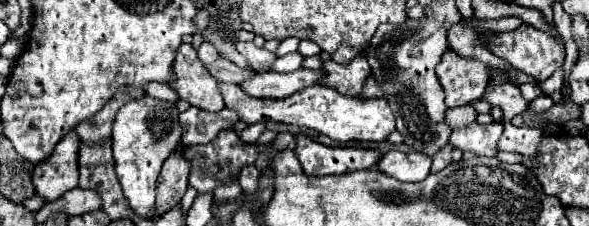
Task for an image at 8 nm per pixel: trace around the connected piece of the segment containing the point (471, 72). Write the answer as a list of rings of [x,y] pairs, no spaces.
[[[446,49],[436,67],[439,82],[445,93],[445,105],[457,107],[479,99],[489,81],[485,69],[485,63],[461,57],[453,49]]]

